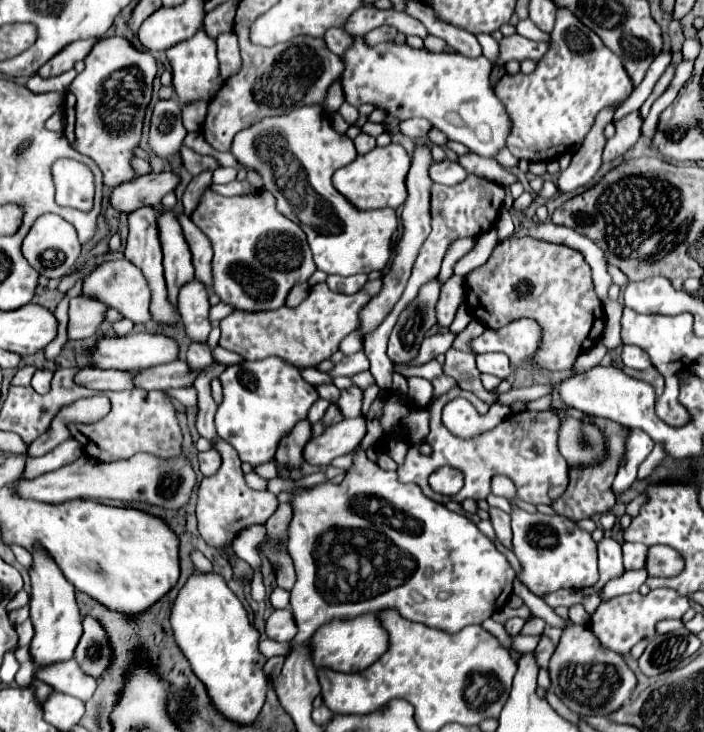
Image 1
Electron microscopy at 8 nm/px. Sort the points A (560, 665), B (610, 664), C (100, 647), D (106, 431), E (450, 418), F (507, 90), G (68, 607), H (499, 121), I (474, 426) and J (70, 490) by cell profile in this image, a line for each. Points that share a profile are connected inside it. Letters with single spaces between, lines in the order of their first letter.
A B
C
D
E I
F
G
H
J

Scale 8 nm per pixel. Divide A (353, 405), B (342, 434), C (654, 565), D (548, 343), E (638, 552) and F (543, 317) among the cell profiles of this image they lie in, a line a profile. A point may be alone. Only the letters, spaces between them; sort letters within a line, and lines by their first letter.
A
B
C
D F
E

